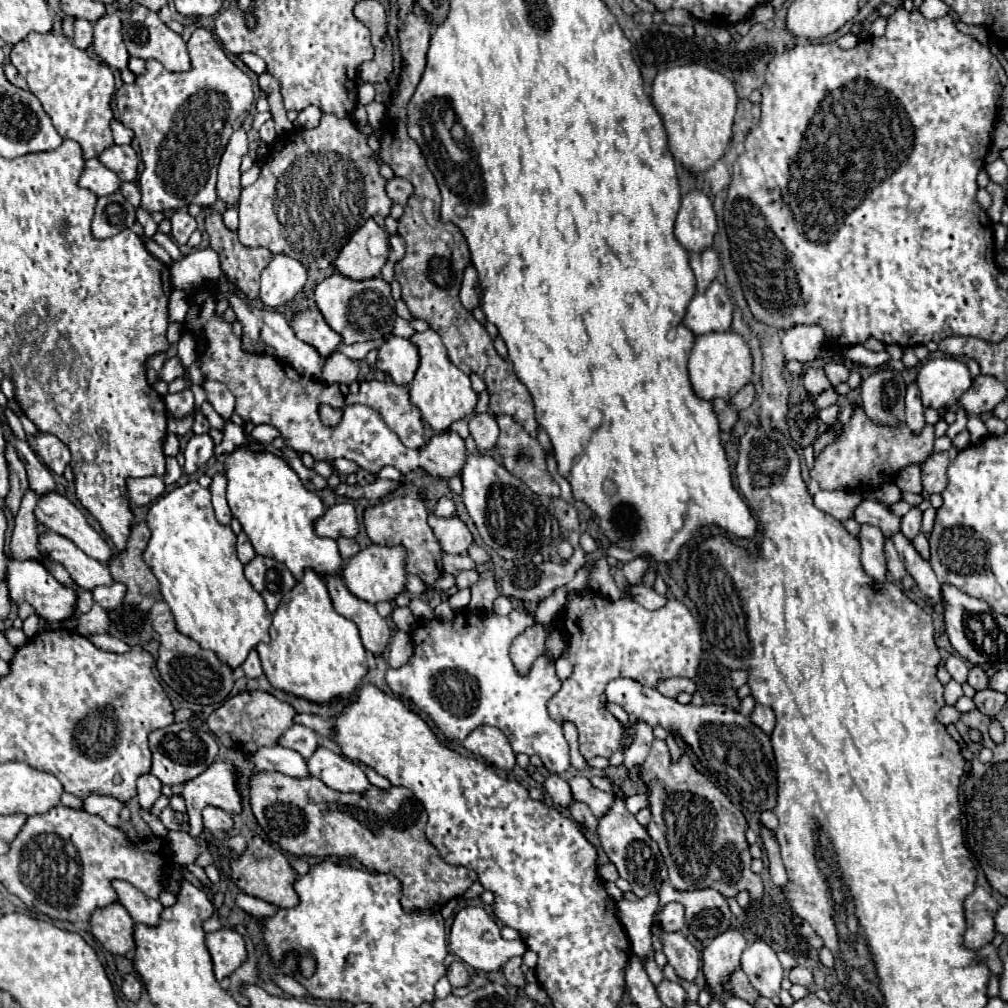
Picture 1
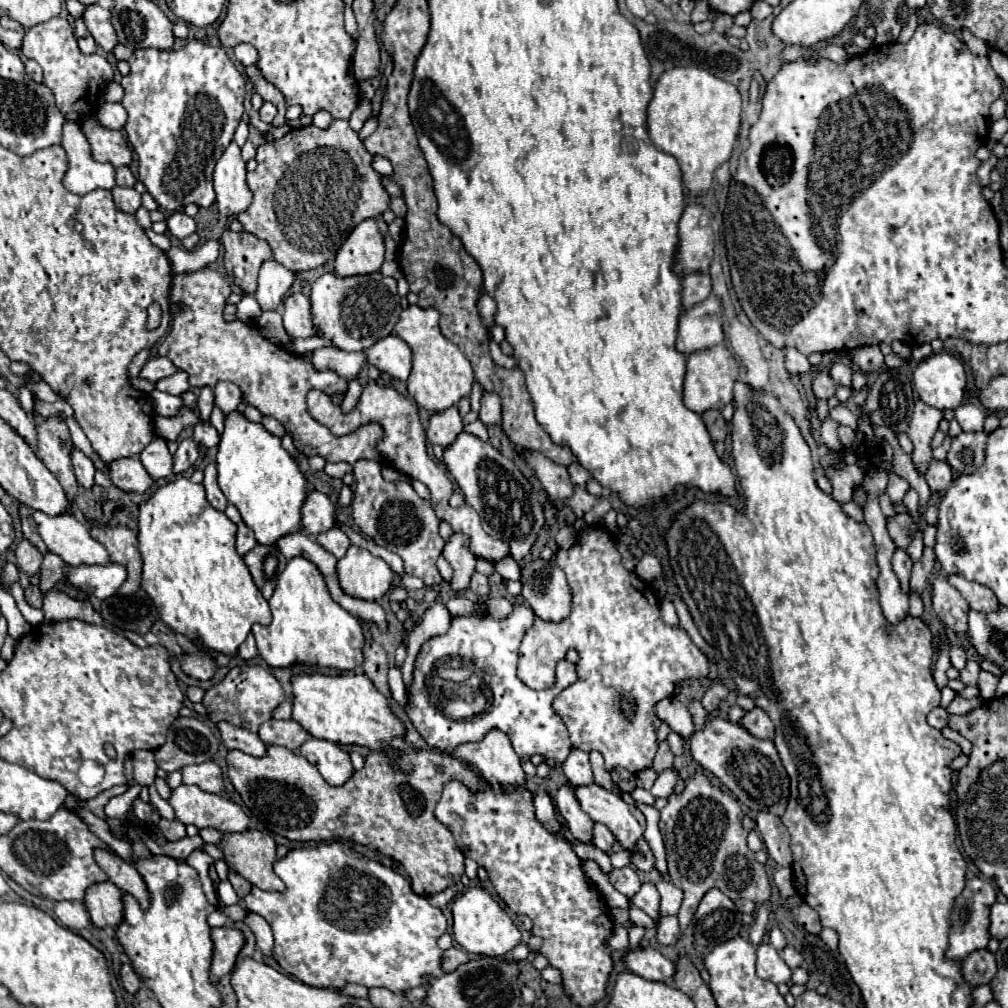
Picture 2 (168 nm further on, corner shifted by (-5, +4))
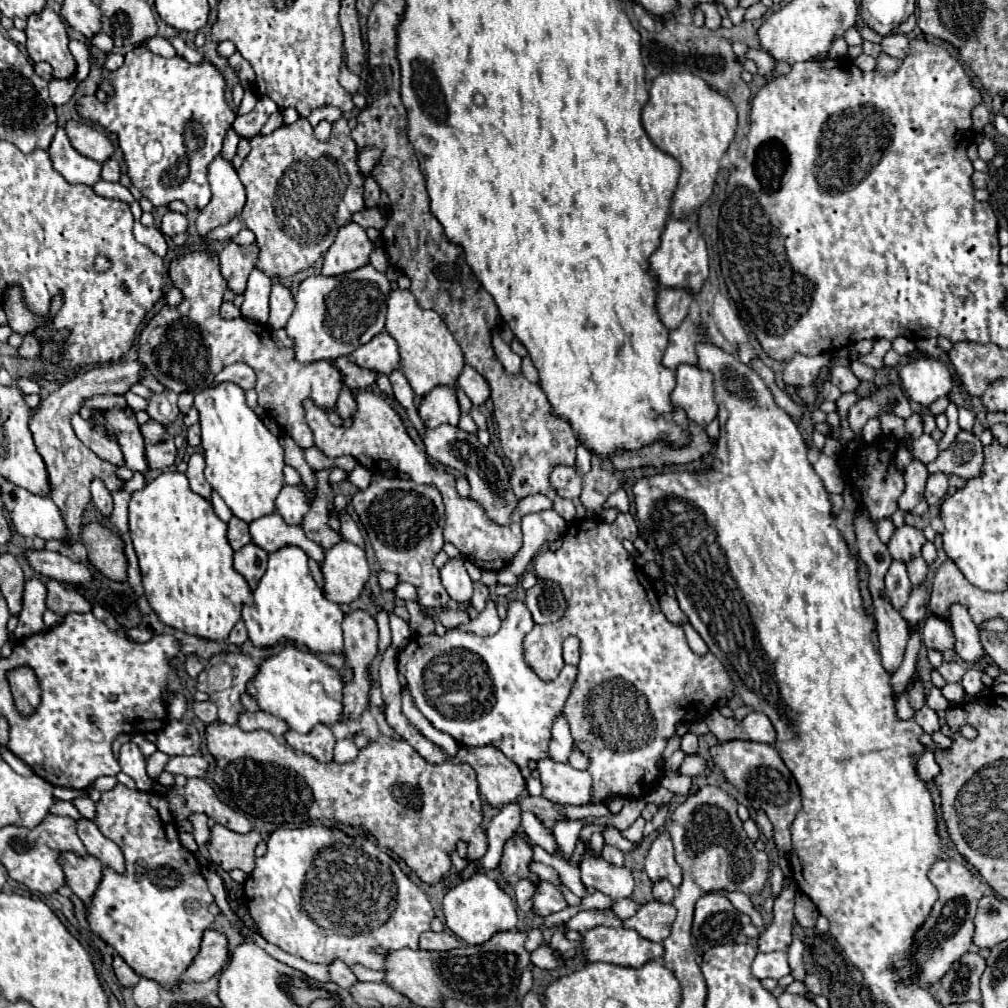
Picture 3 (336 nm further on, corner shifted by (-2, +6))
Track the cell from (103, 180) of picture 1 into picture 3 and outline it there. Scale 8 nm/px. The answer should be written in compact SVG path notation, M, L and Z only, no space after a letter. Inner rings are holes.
M59 127L51 147L49 147L49 157L53 167L69 181L69 183L81 183L81 185L93 185L99 181L99 173L101 173L101 163L79 155L67 135L65 129Z

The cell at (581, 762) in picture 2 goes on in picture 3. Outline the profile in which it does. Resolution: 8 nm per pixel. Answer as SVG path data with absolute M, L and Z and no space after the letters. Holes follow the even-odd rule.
M557 715L557 719L553 721L553 731L549 739L549 757L553 761L567 763L571 751L573 751L573 737L571 737L569 725L563 715Z

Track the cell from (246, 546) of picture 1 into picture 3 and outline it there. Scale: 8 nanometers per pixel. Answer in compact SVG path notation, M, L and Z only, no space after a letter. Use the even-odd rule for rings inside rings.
M231 517L229 523L227 523L227 541L229 545L237 551L241 549L243 545L247 545L251 541L251 535L249 535L249 527L245 521L237 519L237 517Z

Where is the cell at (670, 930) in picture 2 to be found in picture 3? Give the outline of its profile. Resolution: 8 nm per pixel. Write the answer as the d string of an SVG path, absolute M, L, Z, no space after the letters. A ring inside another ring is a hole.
M649 901L631 919L623 921L625 927L637 929L649 941L663 941L671 933L671 925L677 917L673 903Z

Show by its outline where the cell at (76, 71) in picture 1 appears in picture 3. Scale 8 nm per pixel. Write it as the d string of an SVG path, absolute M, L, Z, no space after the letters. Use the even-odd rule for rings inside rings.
M45 7L41 15L31 15L27 19L27 53L39 63L47 61L53 67L53 77L69 79L75 73L75 59L69 53L69 37L63 19Z

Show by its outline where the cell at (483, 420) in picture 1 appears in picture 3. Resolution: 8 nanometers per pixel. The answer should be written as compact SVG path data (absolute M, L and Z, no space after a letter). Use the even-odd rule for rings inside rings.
M465 365L459 379L457 379L457 387L461 387L465 391L465 395L473 401L473 405L481 405L489 399L491 395L491 389L485 381L483 375L479 375L473 367Z

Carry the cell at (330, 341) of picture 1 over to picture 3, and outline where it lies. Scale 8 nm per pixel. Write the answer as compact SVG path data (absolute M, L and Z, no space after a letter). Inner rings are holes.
M273 283L271 287L271 303L269 303L269 321L267 325L271 329L281 329L287 325L293 309L295 309L295 301L293 301L293 295L287 287L279 285L279 283Z

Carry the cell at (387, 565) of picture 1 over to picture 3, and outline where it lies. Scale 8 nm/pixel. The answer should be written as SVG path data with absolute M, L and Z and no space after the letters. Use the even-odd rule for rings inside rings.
M341 539L337 545L333 545L331 549L325 551L325 559L321 563L321 573L323 573L323 595L329 601L335 603L351 603L359 597L359 593L363 591L371 571L369 571L369 563L367 563L367 555L363 549L359 549L357 545Z

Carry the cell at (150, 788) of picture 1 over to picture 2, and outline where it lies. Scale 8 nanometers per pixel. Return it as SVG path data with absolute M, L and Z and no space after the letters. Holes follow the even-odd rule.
M136 751L132 755L134 763L134 781L138 785L150 787L156 779L156 763L154 763L154 753L152 751Z

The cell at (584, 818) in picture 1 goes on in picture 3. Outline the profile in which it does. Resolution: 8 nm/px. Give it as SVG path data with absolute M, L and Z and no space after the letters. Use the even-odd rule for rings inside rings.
M611 845L603 847L603 859L609 861L609 863L613 863L615 867L623 867L623 861L625 861L623 853L617 847L611 847Z

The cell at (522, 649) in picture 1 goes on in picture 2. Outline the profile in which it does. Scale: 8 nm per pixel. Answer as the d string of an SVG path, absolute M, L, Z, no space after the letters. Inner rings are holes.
M582 529L576 537L576 545L570 549L560 549L554 555L554 561L568 577L572 591L572 609L570 615L558 623L534 621L520 645L518 677L530 689L548 689L554 683L556 661L562 659L568 649L576 649L580 655L576 663L578 679L568 689L564 689L556 701L552 701L554 711L568 727L574 747L584 751L600 751L608 771L614 767L626 767L632 773L640 773L652 765L658 751L656 729L662 721L654 715L654 703L658 699L670 697L678 681L706 677L708 659L680 625L670 627L662 621L652 587L624 569L614 545L614 535L608 529Z

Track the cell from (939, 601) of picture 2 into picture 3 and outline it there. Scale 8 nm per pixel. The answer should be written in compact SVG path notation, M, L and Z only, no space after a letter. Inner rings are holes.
M953 605L951 607L951 619L949 619L953 633L955 633L955 651L965 663L979 663L981 657L985 655L983 645L979 641L979 629L973 623L969 611L963 605Z

